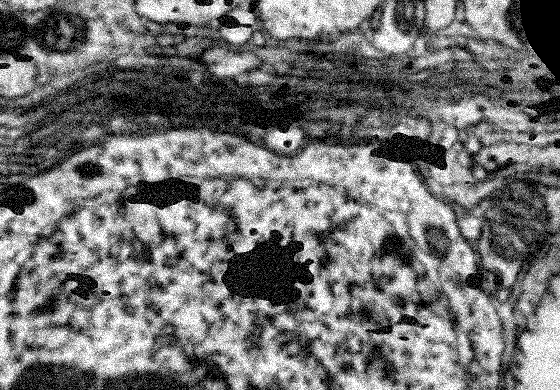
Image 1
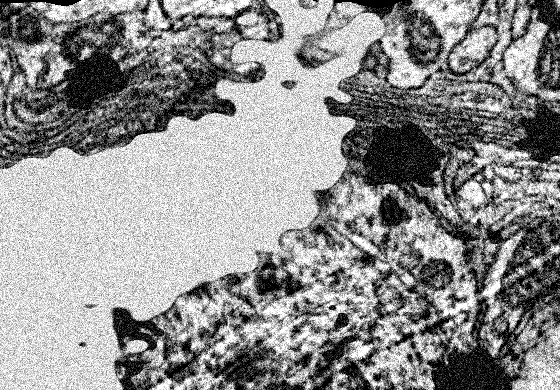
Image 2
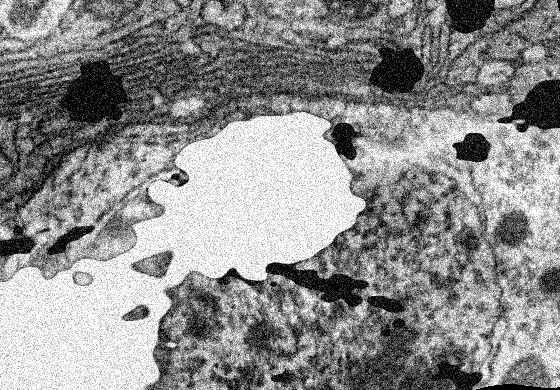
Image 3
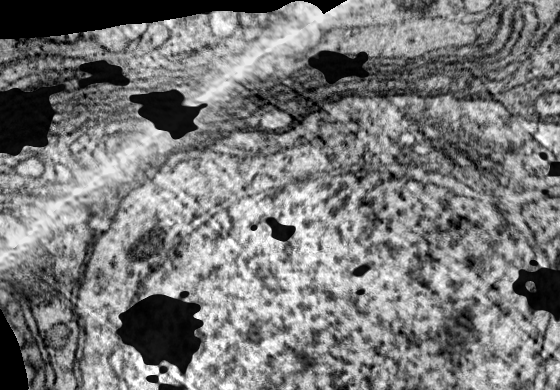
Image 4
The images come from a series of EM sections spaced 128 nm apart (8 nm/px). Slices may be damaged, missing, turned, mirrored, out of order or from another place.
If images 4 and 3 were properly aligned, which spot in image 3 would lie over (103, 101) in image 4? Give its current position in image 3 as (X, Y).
(23, 77)

